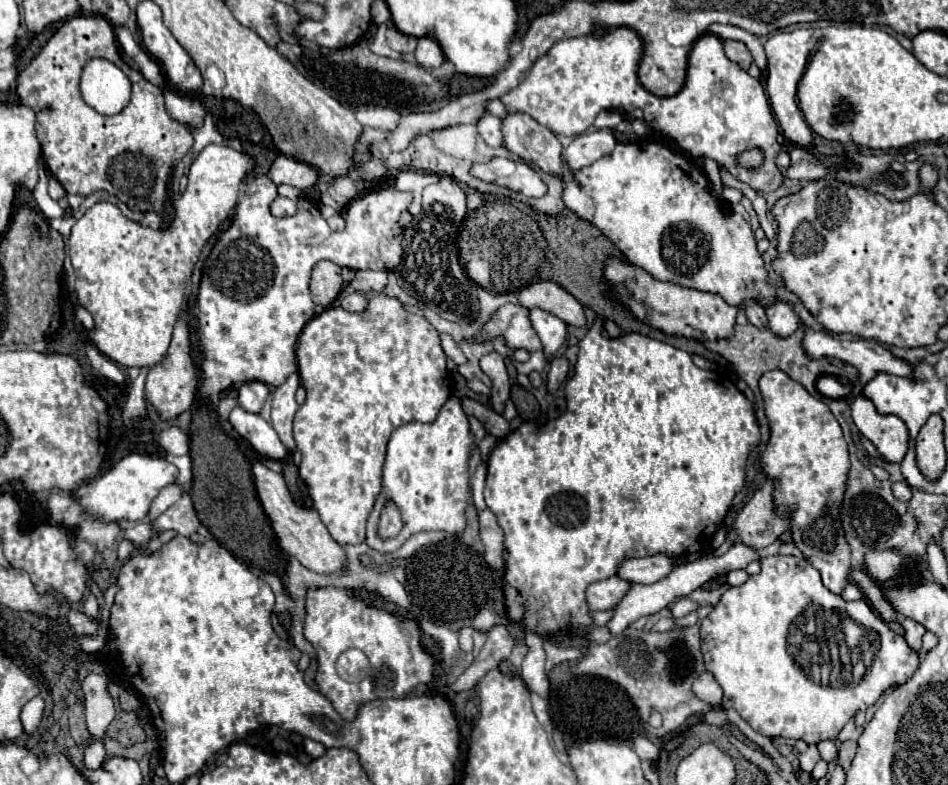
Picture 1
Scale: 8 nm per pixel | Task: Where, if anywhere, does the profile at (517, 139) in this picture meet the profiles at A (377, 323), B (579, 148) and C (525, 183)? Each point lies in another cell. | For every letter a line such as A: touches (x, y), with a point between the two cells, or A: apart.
A: apart
B: touches (565, 159)
C: touches (530, 164)

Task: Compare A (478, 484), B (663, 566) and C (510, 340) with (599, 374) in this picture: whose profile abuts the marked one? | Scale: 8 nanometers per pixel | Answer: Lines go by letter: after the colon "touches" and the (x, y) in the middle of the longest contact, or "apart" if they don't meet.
A: touches (484, 486)
B: touches (642, 556)
C: apart

